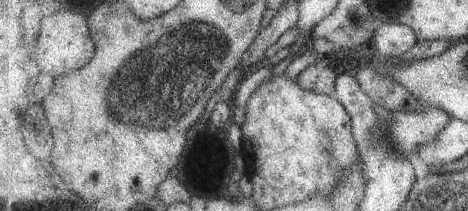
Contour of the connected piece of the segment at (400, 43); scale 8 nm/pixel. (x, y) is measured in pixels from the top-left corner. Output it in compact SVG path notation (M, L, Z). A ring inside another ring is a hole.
M385 24L376 30L373 38L377 53L388 57L398 57L412 50L419 42L419 36L408 25Z

